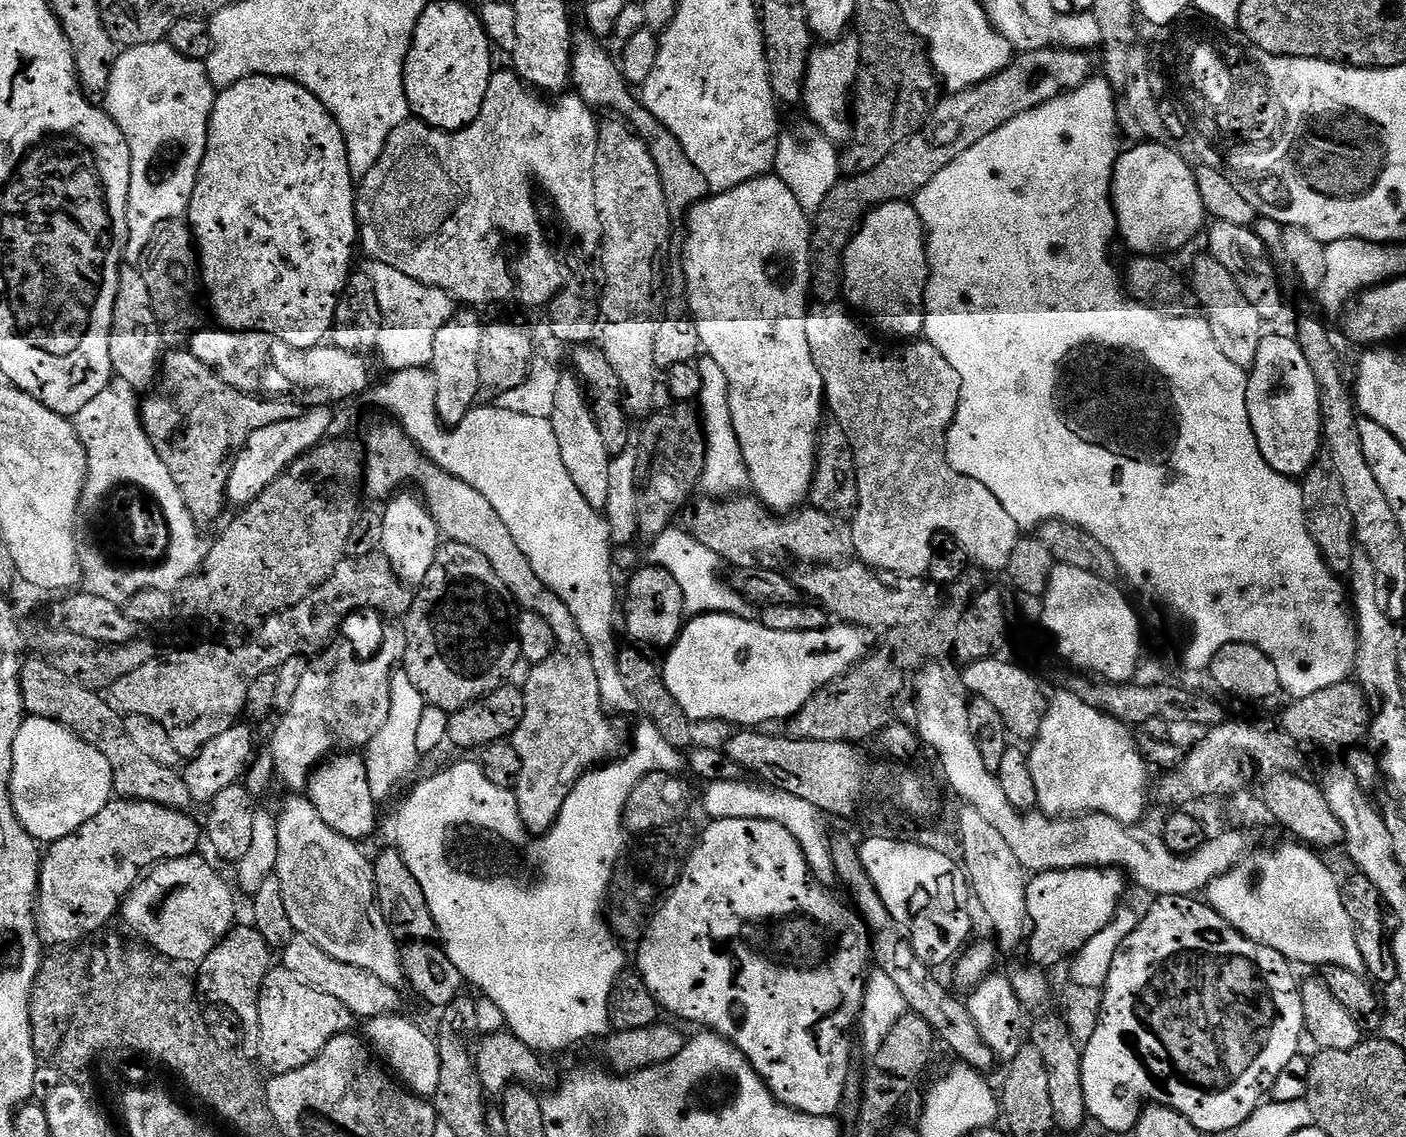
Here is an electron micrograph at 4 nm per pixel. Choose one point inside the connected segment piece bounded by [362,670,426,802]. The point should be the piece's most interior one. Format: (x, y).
(391, 756)

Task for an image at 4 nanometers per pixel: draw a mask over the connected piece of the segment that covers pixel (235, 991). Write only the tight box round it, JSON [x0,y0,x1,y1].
[198,926,274,1030]

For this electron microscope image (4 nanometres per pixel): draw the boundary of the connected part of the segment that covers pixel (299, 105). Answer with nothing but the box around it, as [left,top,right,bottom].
[186,76,358,348]

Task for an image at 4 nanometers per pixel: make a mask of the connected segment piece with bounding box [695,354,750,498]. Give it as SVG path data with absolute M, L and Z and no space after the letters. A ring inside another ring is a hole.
M707 354L701 355L695 361L698 374L702 374L702 390L698 397L698 412L702 417L704 426L704 474L702 477L702 488L705 488L707 495L712 498L731 498L737 494L744 494L749 491L748 471L746 462L742 458L742 446L738 446L738 434L734 434L734 422L730 418L730 394L728 393L728 383L726 374L722 374L722 366L714 362Z

